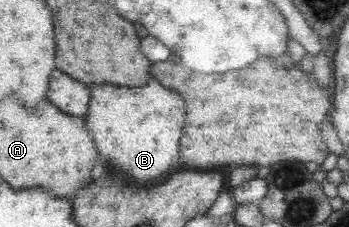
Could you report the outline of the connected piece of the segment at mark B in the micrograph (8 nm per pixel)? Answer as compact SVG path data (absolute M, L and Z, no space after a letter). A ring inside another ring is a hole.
M58 70L50 78L48 99L66 115L85 120L97 152L111 174L122 177L132 187L148 188L162 184L176 170L186 118L184 99L178 92L162 88L152 80L142 88L92 86L90 94L84 84L70 80Z

